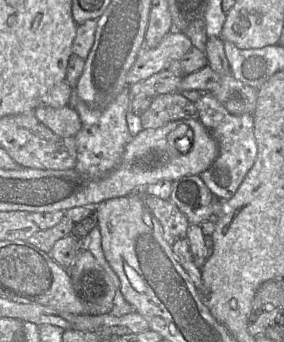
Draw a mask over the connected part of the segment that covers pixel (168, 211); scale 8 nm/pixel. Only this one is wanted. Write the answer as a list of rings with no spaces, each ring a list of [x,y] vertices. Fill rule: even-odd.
[[[150,194],[144,196],[144,202],[160,222],[163,237],[170,246],[176,241],[186,238],[190,223],[173,202]]]

